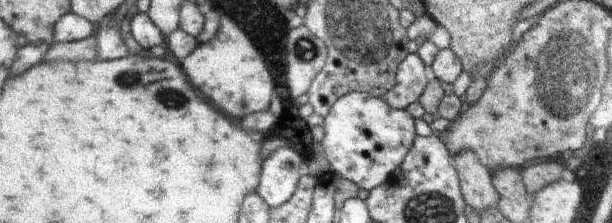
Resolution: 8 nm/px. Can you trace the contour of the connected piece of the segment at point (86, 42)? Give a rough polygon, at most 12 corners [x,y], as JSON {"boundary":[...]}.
{"boundary":[[94,34],[81,41],[56,41],[41,63],[97,61]]}

